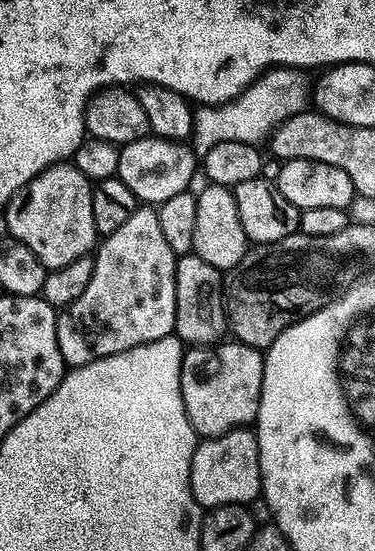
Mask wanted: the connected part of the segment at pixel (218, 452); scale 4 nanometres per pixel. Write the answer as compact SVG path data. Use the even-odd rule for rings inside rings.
M241 426L219 436L205 437L192 454L190 485L194 501L203 509L229 504L249 505L250 500L262 496L262 471L257 435L249 427Z

